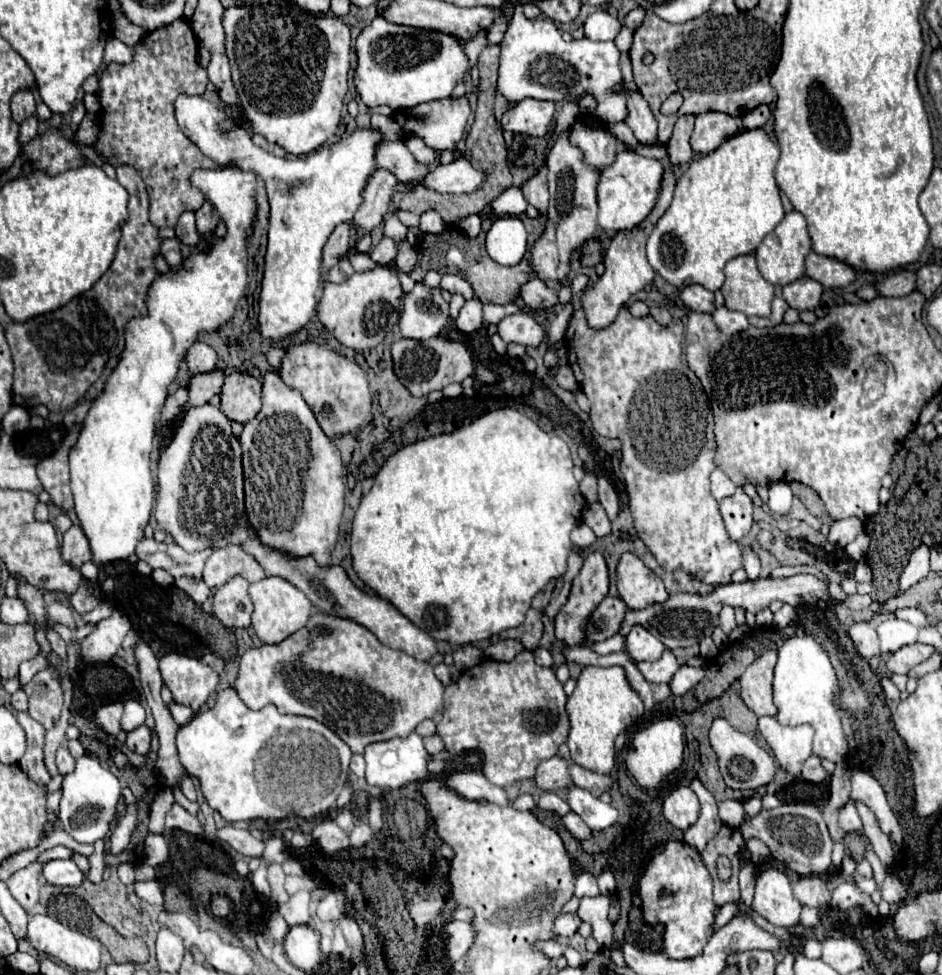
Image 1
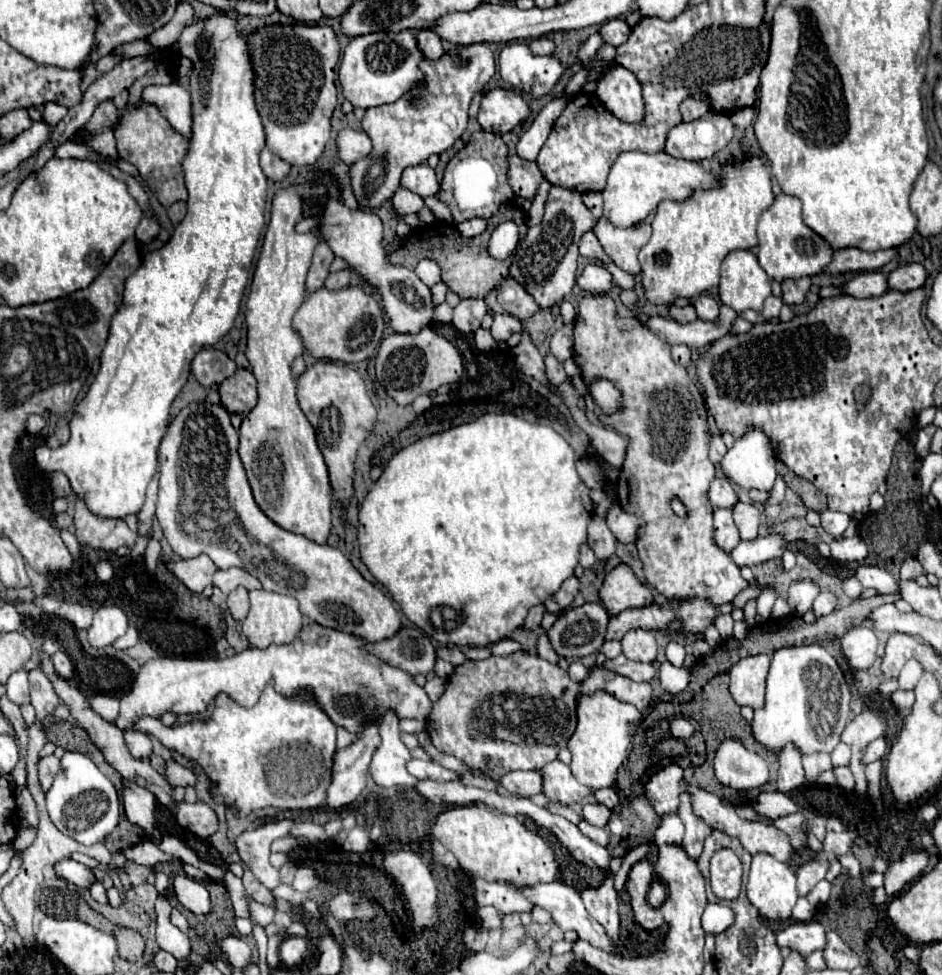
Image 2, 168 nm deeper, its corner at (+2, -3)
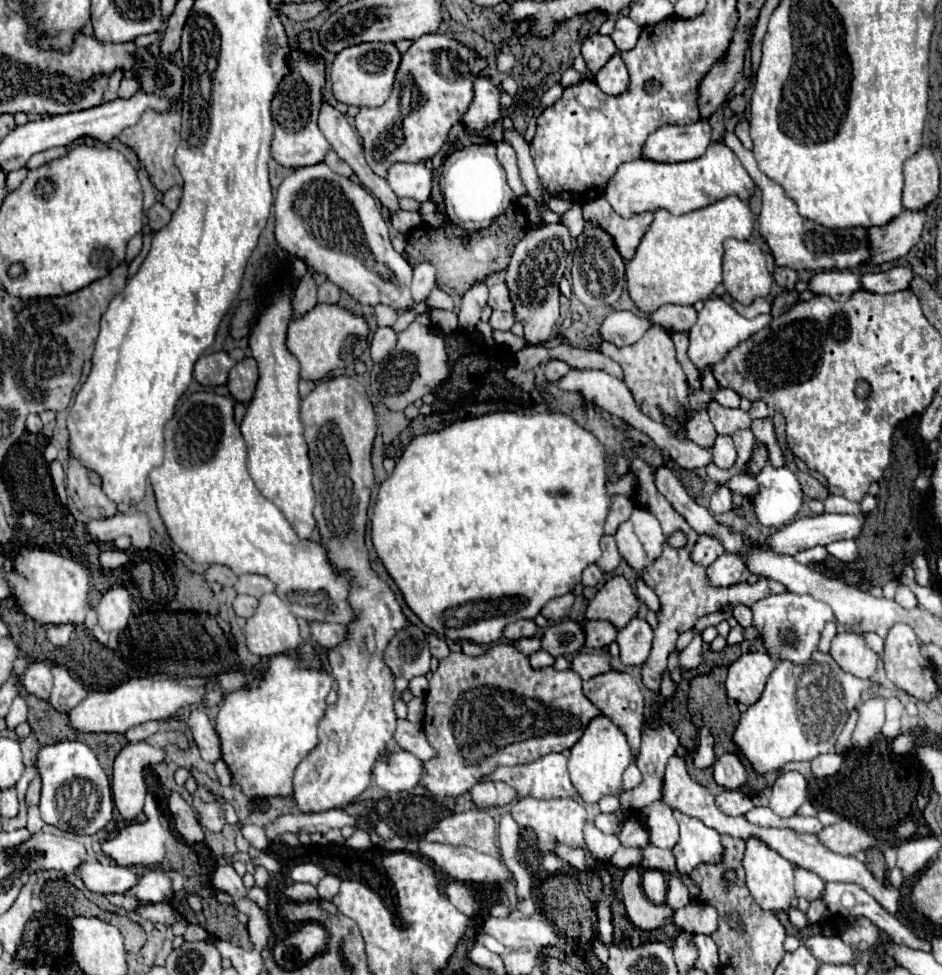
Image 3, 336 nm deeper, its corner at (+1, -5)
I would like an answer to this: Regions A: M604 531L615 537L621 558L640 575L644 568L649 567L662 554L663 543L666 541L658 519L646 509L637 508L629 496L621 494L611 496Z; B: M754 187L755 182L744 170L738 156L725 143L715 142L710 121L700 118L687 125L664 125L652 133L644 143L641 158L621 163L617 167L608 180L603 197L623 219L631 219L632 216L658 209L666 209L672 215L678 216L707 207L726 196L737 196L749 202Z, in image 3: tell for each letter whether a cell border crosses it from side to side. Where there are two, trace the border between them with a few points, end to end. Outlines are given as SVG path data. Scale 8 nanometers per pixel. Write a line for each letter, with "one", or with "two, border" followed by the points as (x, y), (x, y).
A: two, border (636, 507), (617, 527), (613, 536)
B: two, border (714, 141), (707, 147), (702, 156), (693, 160), (662, 162), (641, 157)

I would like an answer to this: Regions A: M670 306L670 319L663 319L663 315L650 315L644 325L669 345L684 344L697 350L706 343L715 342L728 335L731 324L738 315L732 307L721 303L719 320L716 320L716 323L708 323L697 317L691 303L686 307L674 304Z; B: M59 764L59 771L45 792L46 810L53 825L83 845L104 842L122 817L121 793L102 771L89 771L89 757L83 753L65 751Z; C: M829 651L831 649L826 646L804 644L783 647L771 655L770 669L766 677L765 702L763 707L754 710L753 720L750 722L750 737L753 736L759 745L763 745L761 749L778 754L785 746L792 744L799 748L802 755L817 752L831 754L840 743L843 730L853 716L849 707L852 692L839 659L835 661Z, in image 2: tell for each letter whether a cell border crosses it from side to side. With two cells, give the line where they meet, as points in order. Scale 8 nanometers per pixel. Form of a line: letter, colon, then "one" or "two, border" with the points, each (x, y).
A: two, border (697, 318), (689, 322), (670, 319)
B: one
C: one

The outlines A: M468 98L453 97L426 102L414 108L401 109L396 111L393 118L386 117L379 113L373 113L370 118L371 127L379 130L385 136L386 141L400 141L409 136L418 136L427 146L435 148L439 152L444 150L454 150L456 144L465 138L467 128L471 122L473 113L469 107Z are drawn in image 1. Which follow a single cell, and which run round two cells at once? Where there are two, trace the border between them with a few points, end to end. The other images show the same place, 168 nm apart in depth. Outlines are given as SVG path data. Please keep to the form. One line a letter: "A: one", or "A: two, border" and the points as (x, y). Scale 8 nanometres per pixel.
A: one

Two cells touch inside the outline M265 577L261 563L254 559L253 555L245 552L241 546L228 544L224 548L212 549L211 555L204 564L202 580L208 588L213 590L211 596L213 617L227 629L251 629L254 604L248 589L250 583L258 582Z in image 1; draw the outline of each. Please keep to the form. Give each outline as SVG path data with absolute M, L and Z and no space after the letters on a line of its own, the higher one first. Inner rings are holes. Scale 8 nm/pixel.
M228 544L224 548L212 549L202 572L202 580L212 590L220 588L232 576L245 577L250 583L265 578L261 563L249 555L241 546Z
M235 575L213 590L212 615L227 629L251 629L254 604L248 592L249 586L250 582L245 577Z

